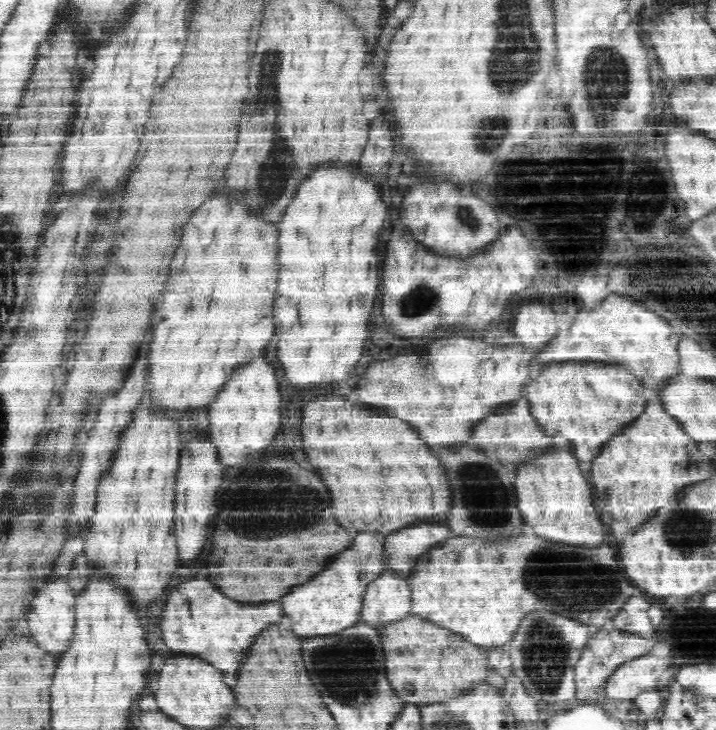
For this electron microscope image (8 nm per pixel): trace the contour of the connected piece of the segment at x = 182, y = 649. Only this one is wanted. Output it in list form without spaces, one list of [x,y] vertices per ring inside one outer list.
[[[200,578],[180,584],[164,610],[162,636],[170,650],[202,658],[226,674],[236,676],[242,662],[248,658],[248,648],[256,642],[258,634],[284,618],[280,602],[268,604],[240,604],[224,596],[212,582]]]

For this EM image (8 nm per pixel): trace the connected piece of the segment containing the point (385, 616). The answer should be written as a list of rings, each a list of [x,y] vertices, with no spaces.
[[[387,569],[367,590],[361,622],[381,629],[408,615],[412,615],[409,580]]]

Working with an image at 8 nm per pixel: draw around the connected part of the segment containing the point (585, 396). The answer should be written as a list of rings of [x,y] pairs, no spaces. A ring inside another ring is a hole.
[[[556,362],[546,368],[532,384],[526,386],[525,394],[530,402],[534,418],[545,430],[546,434],[567,438],[579,462],[592,462],[603,446],[620,434],[620,428],[632,424],[649,403],[644,396],[642,382],[630,374],[626,366],[602,364],[602,362]],[[624,384],[624,394],[622,394]],[[604,402],[608,404],[608,412],[604,412]],[[590,434],[590,436],[588,436]]]

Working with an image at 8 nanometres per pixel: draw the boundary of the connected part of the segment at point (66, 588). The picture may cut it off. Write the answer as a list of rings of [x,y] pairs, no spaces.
[[[58,577],[56,582],[44,586],[32,599],[32,606],[30,606],[30,616],[28,616],[28,624],[30,624],[30,632],[32,638],[38,642],[38,646],[42,650],[46,650],[48,654],[52,654],[56,658],[56,663],[63,657],[64,652],[70,649],[72,641],[76,638],[76,602],[77,597],[72,593],[69,582],[65,578]]]

